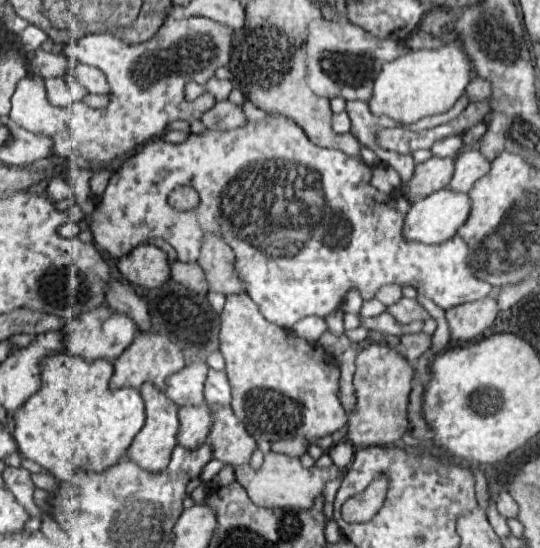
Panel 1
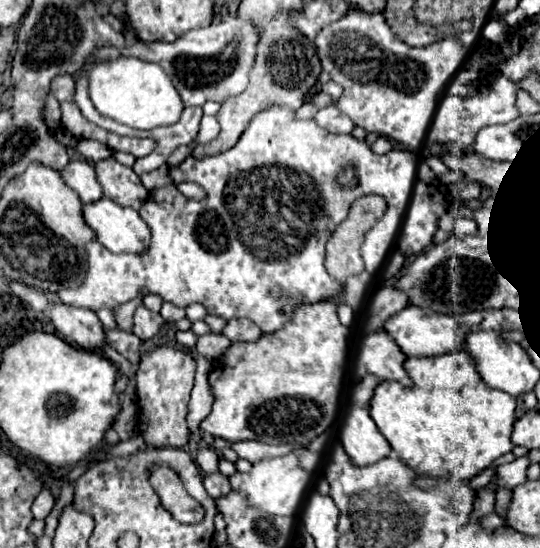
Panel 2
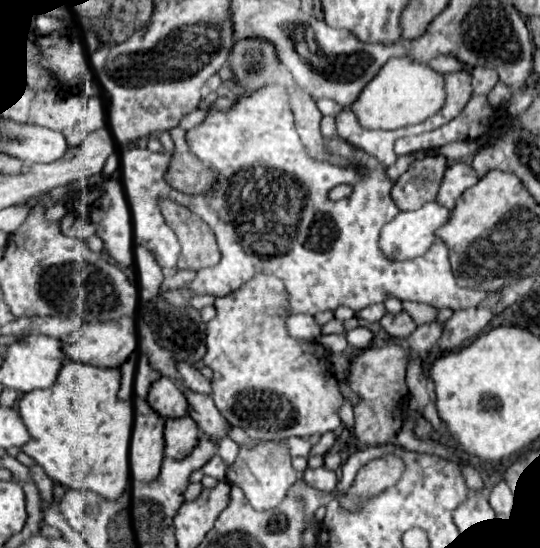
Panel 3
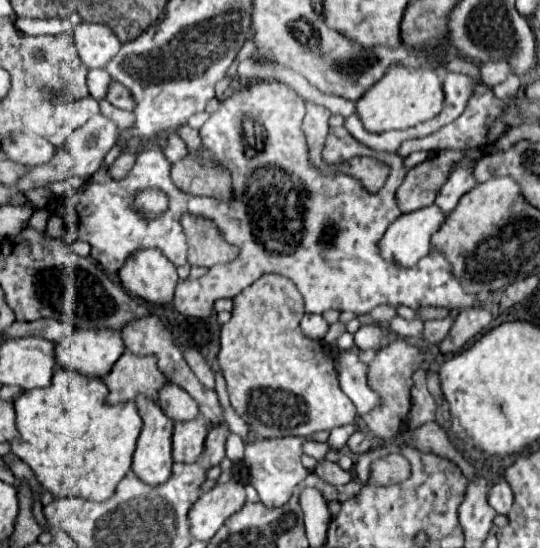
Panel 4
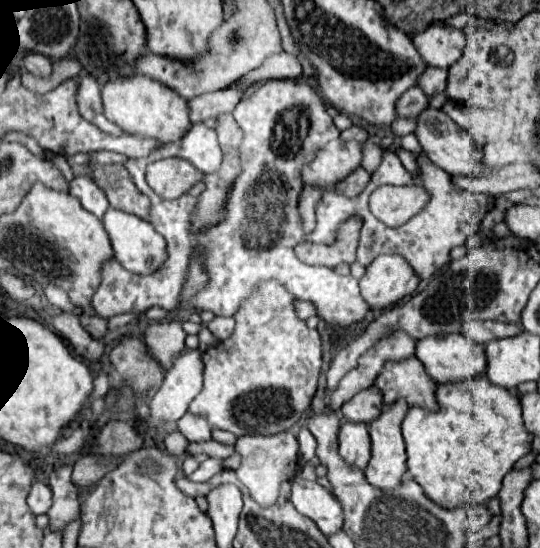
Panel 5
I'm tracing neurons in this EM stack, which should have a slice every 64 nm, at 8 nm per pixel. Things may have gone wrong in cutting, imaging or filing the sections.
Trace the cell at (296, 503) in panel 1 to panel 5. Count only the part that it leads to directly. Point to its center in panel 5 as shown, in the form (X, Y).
(267, 461)

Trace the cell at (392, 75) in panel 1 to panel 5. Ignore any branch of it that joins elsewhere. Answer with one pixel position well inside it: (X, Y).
(143, 108)

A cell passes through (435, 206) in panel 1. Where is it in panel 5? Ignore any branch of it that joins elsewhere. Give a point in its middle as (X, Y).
(134, 243)

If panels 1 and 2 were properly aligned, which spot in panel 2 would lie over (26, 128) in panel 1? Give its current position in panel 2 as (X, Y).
(504, 124)

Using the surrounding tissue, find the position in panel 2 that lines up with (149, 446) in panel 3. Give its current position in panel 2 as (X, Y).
(353, 433)

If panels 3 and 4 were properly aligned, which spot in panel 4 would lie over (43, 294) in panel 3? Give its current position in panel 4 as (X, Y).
(36, 295)

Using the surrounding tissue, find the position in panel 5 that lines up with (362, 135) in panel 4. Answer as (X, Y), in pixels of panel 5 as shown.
(177, 135)

